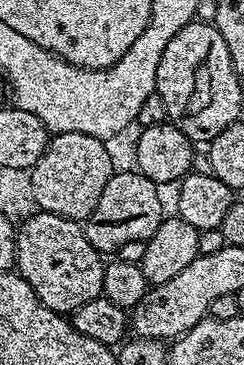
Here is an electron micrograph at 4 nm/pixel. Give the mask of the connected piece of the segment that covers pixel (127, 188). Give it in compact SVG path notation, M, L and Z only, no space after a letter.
M139 171L131 172L113 172L112 178L102 190L102 195L98 195L98 207L94 207L87 221L83 222L86 239L90 239L90 243L101 255L115 254L122 243L147 243L166 216L164 205L160 202L161 190L150 179L146 179L146 175Z

